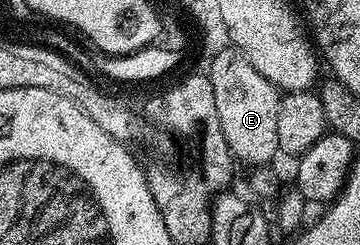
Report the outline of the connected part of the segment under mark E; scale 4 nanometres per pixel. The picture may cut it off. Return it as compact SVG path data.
M227 47L208 60L208 75L212 90L216 90L216 115L220 118L220 130L224 130L224 142L239 165L266 166L274 155L279 155L276 122L280 89L248 58L233 47Z

